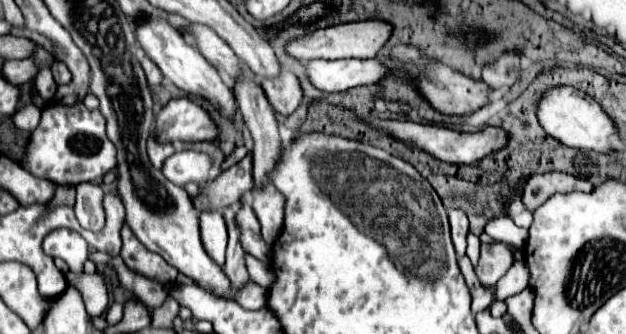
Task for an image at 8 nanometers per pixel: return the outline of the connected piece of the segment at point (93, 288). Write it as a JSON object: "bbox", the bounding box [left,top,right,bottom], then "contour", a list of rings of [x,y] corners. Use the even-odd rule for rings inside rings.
{"bbox":[66,272,108,318],"contour":[[[72,272],[66,274],[66,278],[82,292],[84,302],[86,302],[86,310],[92,318],[98,318],[106,312],[108,308],[108,292],[104,286],[104,278],[102,274],[80,274],[74,276]]]}

